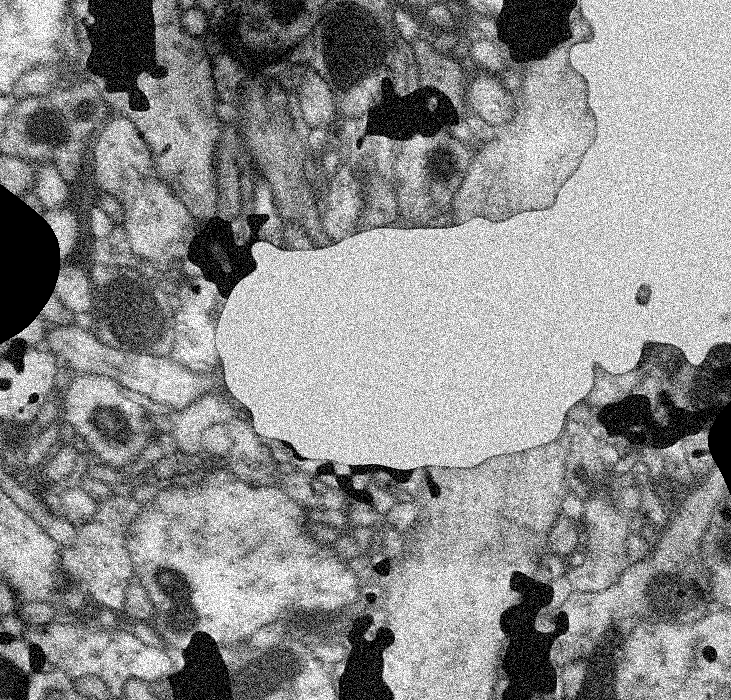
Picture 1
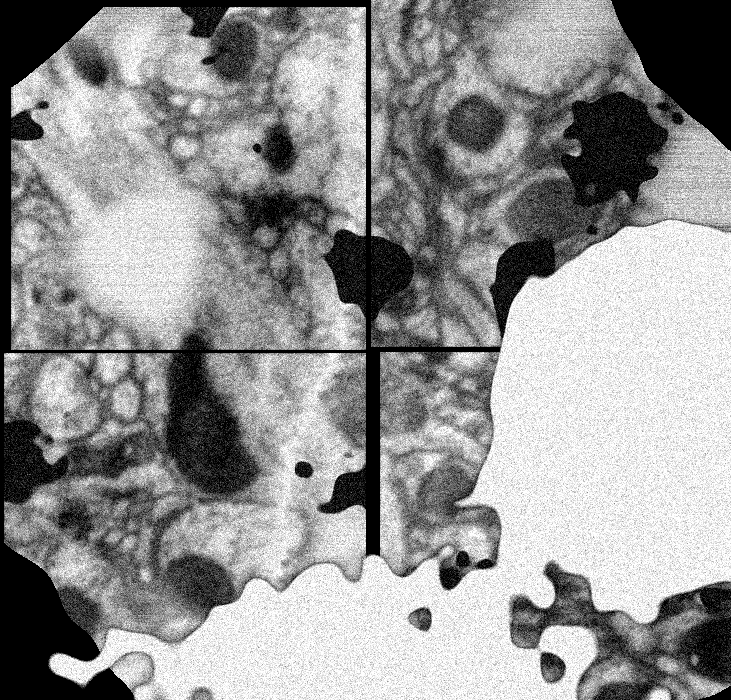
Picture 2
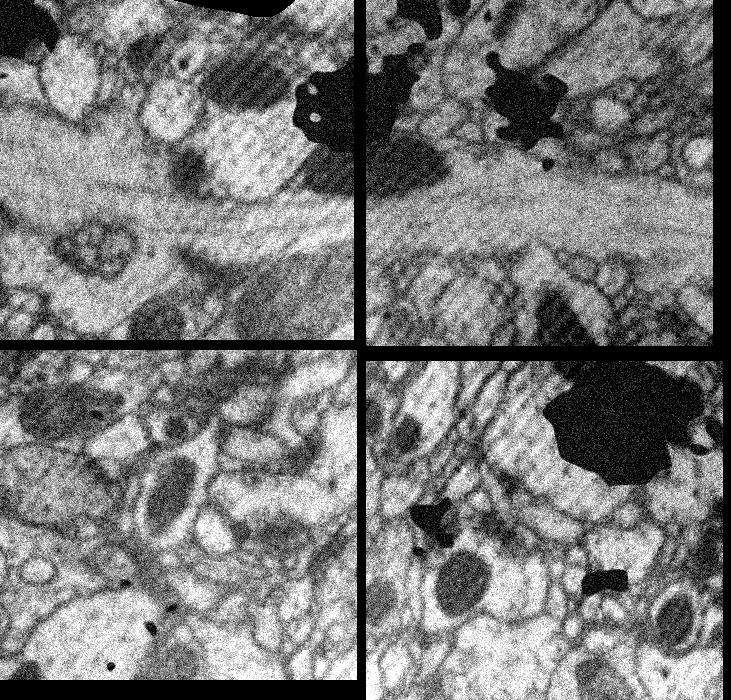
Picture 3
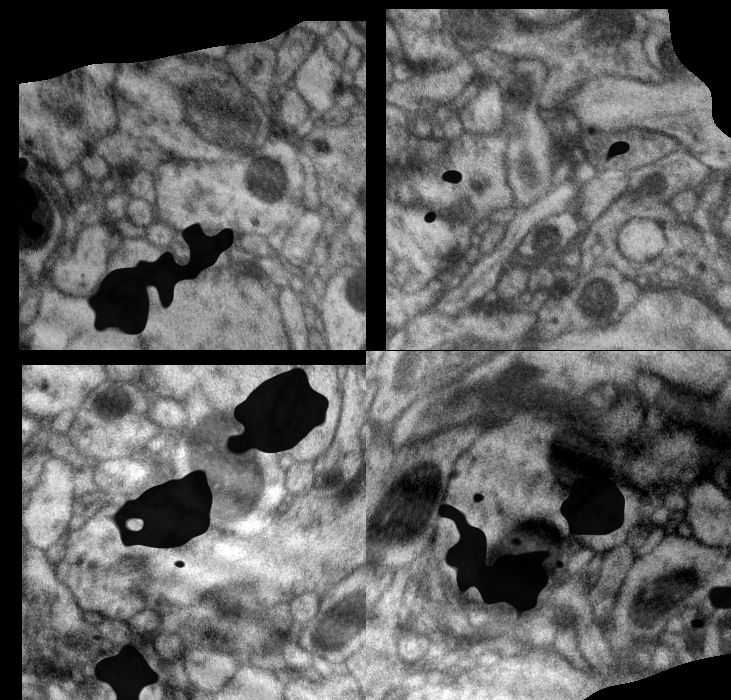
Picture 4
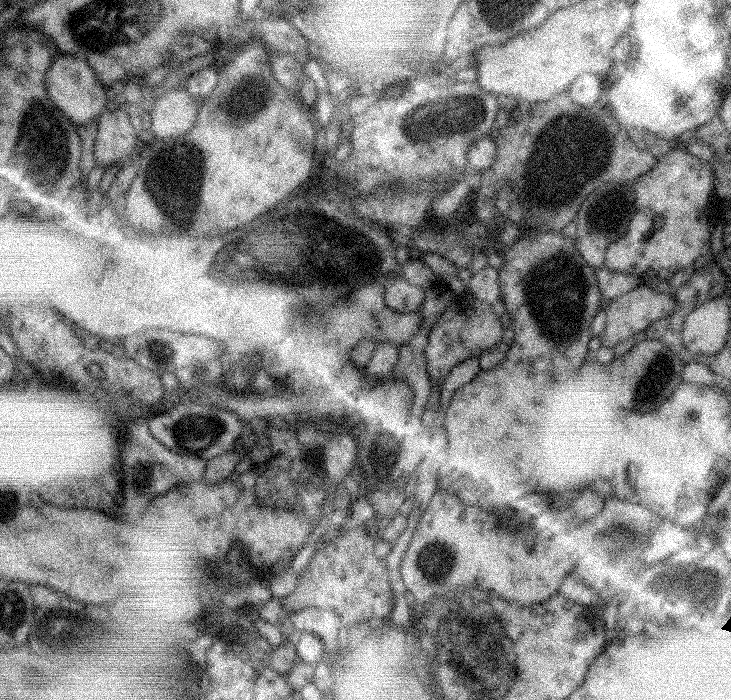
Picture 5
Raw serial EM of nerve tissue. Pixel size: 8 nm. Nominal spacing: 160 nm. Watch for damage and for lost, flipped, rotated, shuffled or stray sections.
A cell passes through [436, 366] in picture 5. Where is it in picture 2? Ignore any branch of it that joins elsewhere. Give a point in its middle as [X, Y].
[314, 256]

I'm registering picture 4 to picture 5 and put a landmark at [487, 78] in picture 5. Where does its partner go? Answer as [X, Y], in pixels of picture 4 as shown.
[309, 670]

